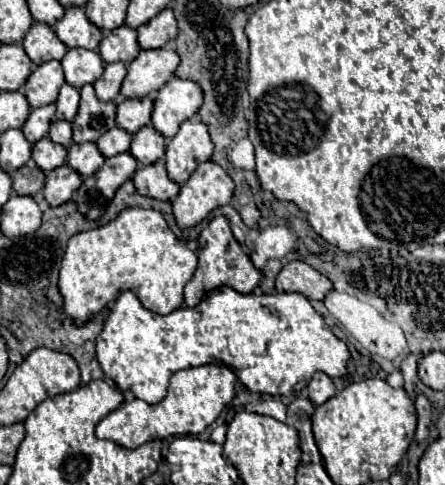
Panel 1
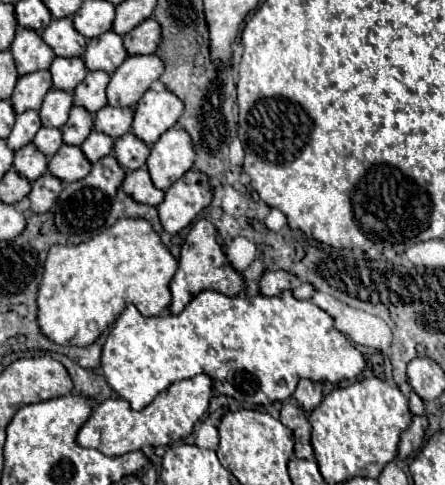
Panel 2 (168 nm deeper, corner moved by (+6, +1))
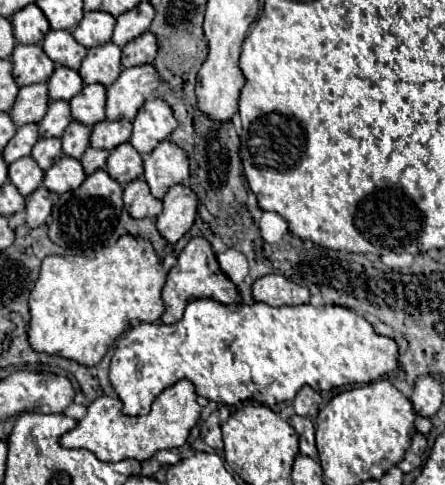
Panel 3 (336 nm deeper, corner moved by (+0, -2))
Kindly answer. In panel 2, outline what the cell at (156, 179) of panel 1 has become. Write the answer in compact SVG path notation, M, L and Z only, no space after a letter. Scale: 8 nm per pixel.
M140 168L140 170L134 170L134 172L128 172L124 182L122 182L122 188L128 196L132 196L136 202L140 204L150 204L150 206L158 206L162 200L164 200L164 192L158 190L154 184L152 184L152 178L148 174L146 168Z

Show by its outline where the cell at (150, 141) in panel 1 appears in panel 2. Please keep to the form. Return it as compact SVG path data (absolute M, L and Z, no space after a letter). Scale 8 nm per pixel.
M128 132L116 140L114 156L128 170L138 170L138 168L146 166L146 160L150 156L150 148L140 138L136 138L132 132Z

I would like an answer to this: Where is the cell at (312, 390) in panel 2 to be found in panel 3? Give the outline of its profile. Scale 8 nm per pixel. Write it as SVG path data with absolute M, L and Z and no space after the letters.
M302 387L302 389L298 391L298 395L294 397L294 403L292 403L292 405L294 405L294 411L296 411L298 415L314 419L316 413L318 413L318 409L320 409L320 405L322 405L322 397L320 397L314 389Z

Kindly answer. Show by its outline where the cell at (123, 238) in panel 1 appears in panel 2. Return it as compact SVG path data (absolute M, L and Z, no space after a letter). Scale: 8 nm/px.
M120 218L108 230L76 246L56 244L48 252L38 292L40 330L62 346L88 346L108 328L110 322L118 318L126 304L134 304L142 316L158 316L170 306L170 282L176 270L178 260L162 244L160 236L146 218Z

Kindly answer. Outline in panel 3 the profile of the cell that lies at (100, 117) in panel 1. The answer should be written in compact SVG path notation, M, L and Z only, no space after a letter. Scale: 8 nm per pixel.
M72 121L60 139L62 139L62 153L80 159L90 145L90 129L86 125Z

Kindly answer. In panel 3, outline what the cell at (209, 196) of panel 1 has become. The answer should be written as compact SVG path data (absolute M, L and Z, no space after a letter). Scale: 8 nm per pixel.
M174 185L162 199L164 211L156 217L156 229L168 243L176 243L194 223L196 193L184 185Z

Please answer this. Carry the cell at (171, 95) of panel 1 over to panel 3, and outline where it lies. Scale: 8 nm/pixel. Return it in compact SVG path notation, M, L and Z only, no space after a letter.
M156 97L154 101L146 101L140 107L136 119L132 121L132 127L134 131L130 143L140 155L146 155L160 141L170 137L170 133L176 129L176 119L172 115L170 105Z

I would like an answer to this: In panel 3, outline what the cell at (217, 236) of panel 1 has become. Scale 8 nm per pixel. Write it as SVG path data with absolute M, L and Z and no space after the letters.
M194 237L182 249L182 253L178 255L178 263L168 271L166 283L162 287L162 301L164 301L166 311L164 311L164 315L162 315L160 321L162 323L176 323L182 317L184 307L188 305L188 301L206 297L206 299L214 299L214 301L218 301L222 305L230 305L230 303L234 303L236 295L238 295L238 289L220 271L218 261L216 261L216 255L214 255L210 243L204 237Z

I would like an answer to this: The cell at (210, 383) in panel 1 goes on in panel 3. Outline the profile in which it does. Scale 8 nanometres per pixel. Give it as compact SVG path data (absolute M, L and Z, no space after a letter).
M186 379L164 389L152 403L148 415L128 417L122 413L122 401L118 397L98 397L86 409L86 415L76 423L74 429L60 437L60 445L66 449L88 449L104 463L116 463L122 459L146 461L160 449L182 447L196 425L202 407L196 401L194 385Z

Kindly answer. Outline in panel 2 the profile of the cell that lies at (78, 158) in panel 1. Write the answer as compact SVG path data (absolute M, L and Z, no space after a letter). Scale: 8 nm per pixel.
M62 144L60 150L48 160L48 170L56 178L64 182L76 182L82 180L90 172L92 164L84 156L84 152L78 146Z

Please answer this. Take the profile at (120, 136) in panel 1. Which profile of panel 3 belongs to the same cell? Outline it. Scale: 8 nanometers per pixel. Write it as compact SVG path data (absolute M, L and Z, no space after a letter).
M88 147L86 153L84 153L84 157L80 159L80 163L82 163L82 167L84 167L84 173L86 173L86 175L92 175L94 171L102 169L102 167L106 165L108 155L110 155L110 153L104 151L104 149L92 149L92 147Z

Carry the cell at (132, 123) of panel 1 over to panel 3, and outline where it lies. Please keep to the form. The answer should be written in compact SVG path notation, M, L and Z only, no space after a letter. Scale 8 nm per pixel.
M102 121L92 127L90 133L90 147L112 151L114 147L126 143L132 135L130 121Z

